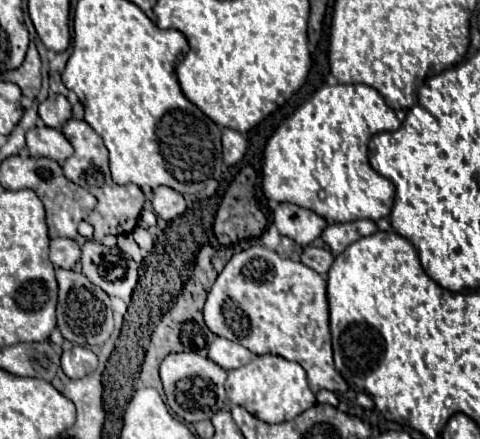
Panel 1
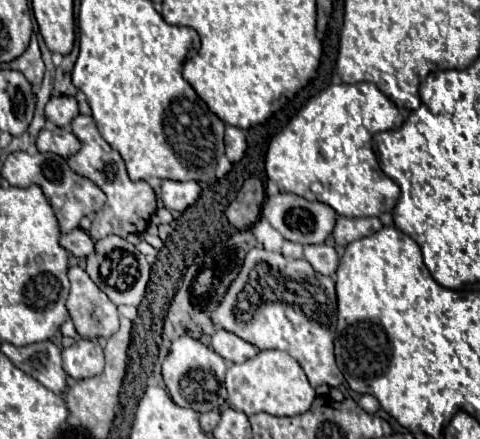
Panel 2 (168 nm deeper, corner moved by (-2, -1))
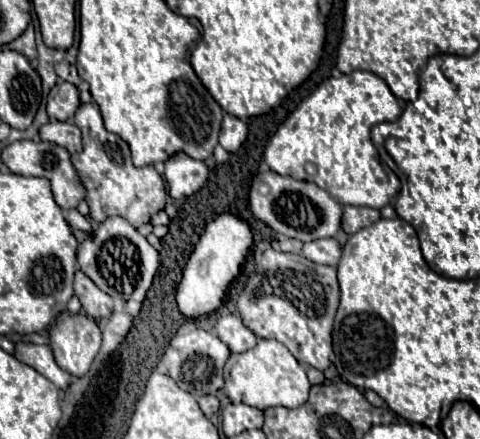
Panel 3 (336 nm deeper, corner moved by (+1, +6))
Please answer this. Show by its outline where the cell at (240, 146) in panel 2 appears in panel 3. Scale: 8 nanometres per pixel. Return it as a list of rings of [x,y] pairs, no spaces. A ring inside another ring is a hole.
[[[225,115],[219,135],[219,143],[223,145],[223,149],[235,153],[245,143],[245,139],[247,139],[247,125],[233,115]]]

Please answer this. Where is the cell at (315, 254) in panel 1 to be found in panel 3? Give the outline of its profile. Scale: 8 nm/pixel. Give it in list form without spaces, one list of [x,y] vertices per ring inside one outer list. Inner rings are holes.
[[[317,239],[303,245],[303,255],[313,263],[335,267],[339,263],[341,249],[335,239]]]

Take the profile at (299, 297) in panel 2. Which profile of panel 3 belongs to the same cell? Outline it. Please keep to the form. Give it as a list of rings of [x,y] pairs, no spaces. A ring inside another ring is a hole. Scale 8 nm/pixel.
[[[269,249],[259,255],[255,271],[249,275],[235,307],[243,325],[257,337],[283,343],[301,365],[325,371],[331,357],[333,317],[339,305],[339,285],[335,267],[317,265],[303,255]]]

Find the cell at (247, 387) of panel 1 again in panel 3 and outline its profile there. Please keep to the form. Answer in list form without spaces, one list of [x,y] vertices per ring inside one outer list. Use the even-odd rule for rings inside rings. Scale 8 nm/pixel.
[[[259,339],[257,345],[241,355],[231,355],[227,361],[225,391],[233,403],[245,403],[257,409],[267,407],[289,407],[295,409],[303,405],[309,397],[311,383],[305,375],[303,365],[291,355],[291,351],[273,339]]]

